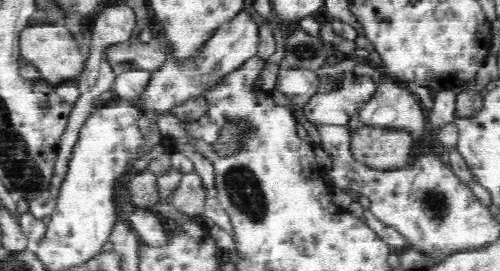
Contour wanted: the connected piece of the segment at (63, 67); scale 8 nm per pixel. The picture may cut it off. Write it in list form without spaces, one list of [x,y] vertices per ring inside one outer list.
[[[62,21],[27,25],[20,37],[20,55],[39,67],[41,77],[54,86],[68,82],[73,77],[79,78],[89,60],[87,54],[83,54],[83,46],[75,32],[69,30]]]

